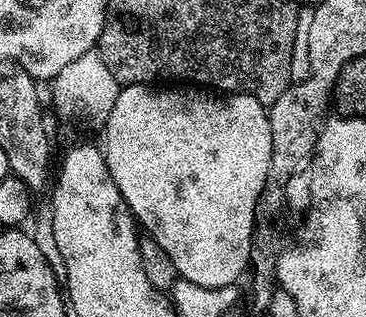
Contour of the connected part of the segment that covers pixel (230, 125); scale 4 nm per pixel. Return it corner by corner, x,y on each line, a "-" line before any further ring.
130,83
121,86
118,101
114,101
114,109
110,109
110,117
102,125
104,143
102,150
104,160
110,169
110,177
114,177
114,185
122,193
126,205
132,210
133,216
141,228
174,261
174,269
179,278
194,281
194,285
203,287
231,287
237,282
240,274
249,270
251,257
252,229
255,225
255,202
266,185
267,170
271,165
270,121
265,104
254,97
239,93
213,93
208,89
189,89
184,85
149,85
146,83

